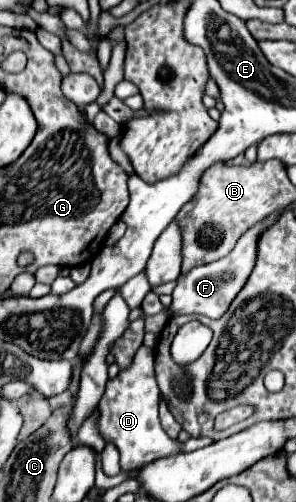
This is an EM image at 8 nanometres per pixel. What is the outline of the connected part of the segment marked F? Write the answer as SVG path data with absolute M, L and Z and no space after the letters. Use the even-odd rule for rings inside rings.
M280 211L270 213L264 221L250 227L238 239L236 247L226 257L212 261L208 265L194 267L190 273L186 273L186 277L182 275L178 279L174 293L172 293L172 299L178 299L178 309L170 309L170 317L176 317L180 313L202 313L202 315L208 315L212 319L220 317L228 309L228 303L232 303L232 299L236 297L236 291L240 291L240 287L244 285L244 279L248 279L248 275L252 271L252 263L256 261L256 239L258 239L260 231L264 231L264 227L268 227L276 219L278 213Z

